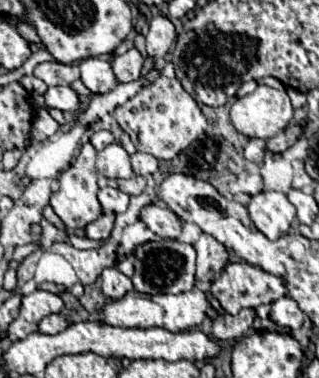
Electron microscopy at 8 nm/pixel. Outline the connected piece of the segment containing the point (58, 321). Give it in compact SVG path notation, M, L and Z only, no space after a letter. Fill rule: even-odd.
M48 315L38 323L38 331L44 335L54 335L54 333L66 329L66 325L68 325L68 321L62 315Z

